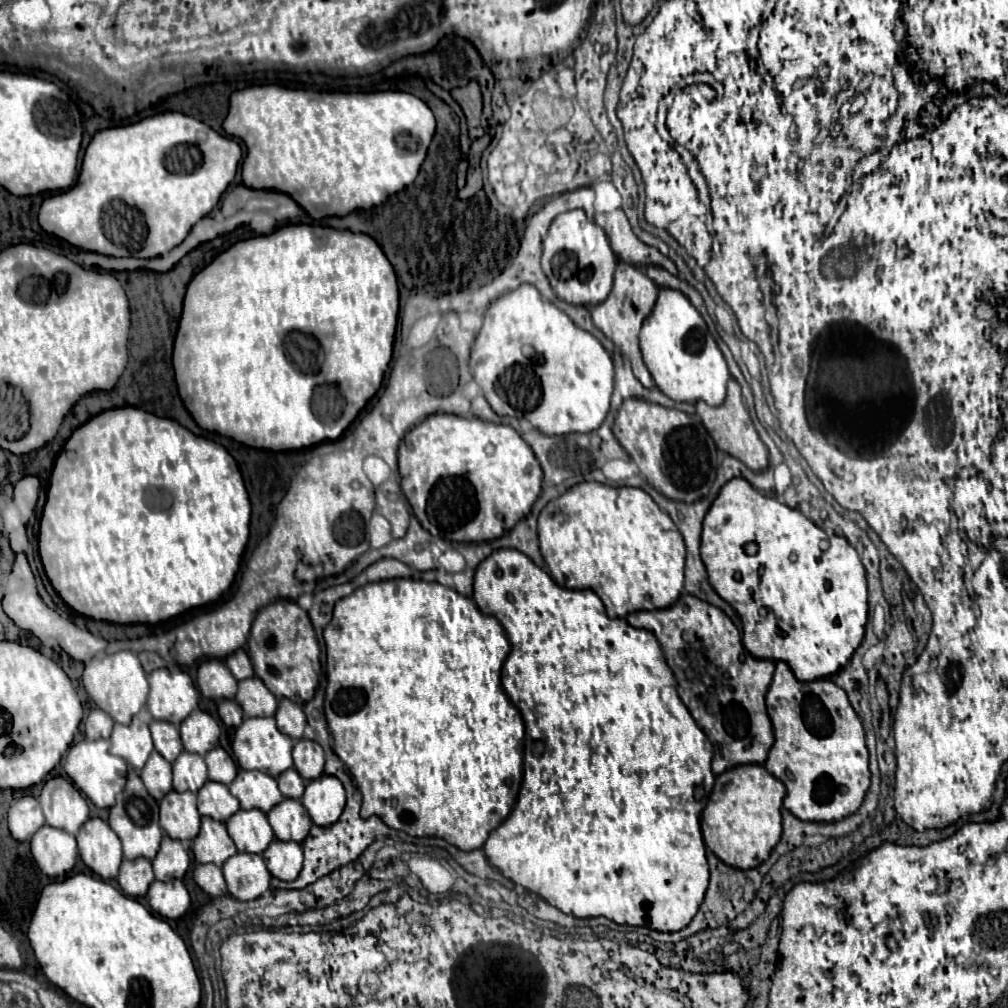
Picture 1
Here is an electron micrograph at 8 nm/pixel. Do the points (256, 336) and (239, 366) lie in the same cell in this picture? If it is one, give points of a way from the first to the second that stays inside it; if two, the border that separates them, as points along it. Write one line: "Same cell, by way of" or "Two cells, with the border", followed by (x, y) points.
Same cell, by way of (244, 356)

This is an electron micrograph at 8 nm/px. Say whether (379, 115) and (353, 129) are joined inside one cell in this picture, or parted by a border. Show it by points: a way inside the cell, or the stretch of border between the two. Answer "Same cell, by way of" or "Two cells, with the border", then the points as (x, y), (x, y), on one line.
Same cell, by way of (364, 116)

